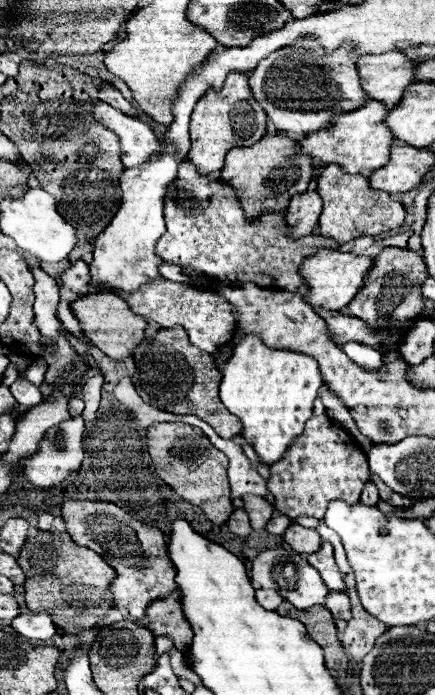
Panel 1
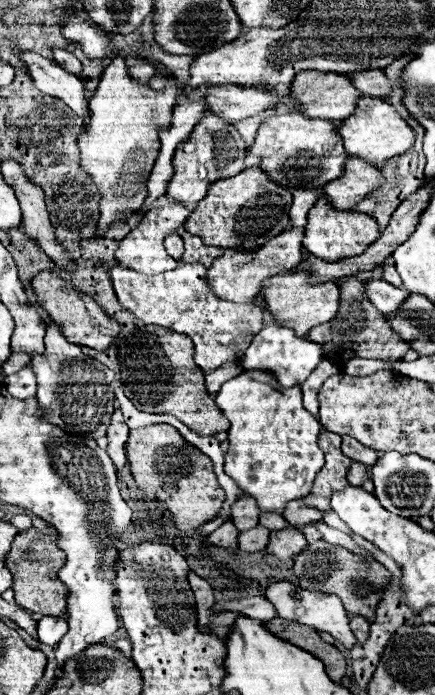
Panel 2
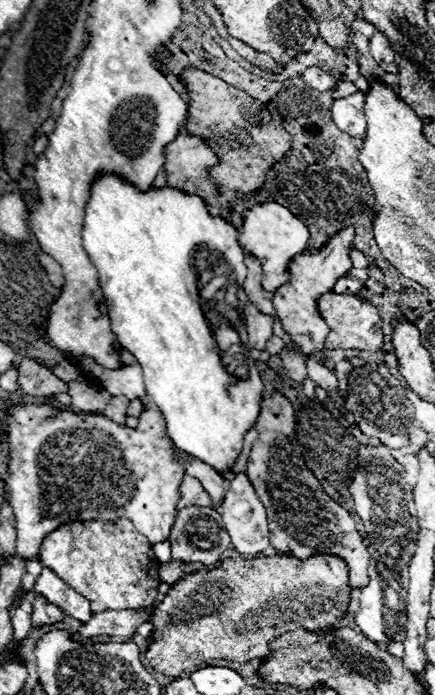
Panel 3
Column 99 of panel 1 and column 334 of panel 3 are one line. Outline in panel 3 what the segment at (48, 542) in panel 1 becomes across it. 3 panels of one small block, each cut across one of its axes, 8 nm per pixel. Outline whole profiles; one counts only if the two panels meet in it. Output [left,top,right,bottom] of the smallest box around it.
[146,554,350,678]

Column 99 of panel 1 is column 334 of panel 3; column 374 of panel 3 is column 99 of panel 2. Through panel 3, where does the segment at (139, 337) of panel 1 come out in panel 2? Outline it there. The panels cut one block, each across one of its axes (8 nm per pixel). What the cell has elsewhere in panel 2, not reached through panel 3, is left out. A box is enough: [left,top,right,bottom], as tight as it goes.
[30,270,120,350]

